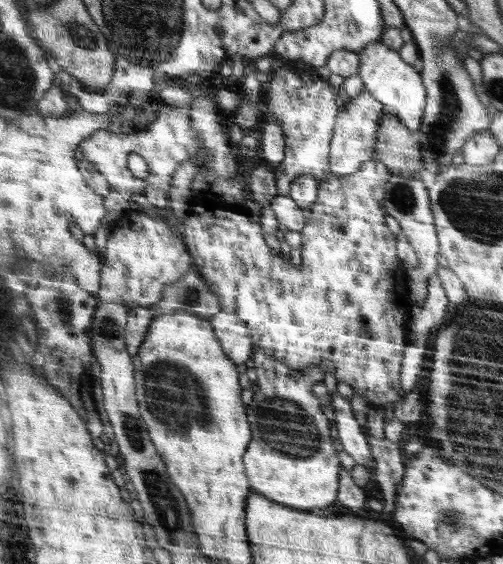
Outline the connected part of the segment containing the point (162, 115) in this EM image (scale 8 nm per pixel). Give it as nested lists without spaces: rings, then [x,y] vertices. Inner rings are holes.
[[[162,105],[155,113],[154,121],[143,131],[130,134],[114,134],[101,129],[82,145],[84,159],[91,161],[111,183],[115,191],[124,192],[127,196],[143,196],[149,187],[157,187],[169,193],[171,175],[184,160],[194,158],[200,149],[199,133],[191,124],[192,118],[187,108]],[[137,153],[144,158],[150,176],[141,179],[135,177],[128,169],[128,155]]]

